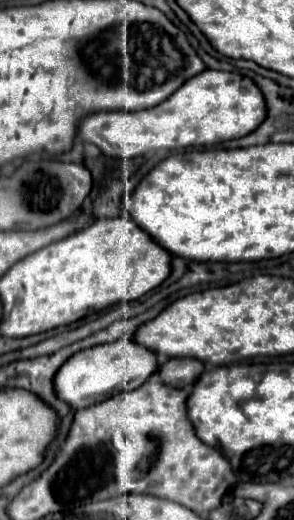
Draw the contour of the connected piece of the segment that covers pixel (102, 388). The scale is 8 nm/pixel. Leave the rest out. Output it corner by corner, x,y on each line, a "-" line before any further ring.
122,338
110,344
100,344
94,348
80,350
58,370
54,376
54,392
60,400
70,404
72,410
80,410
92,404
98,404
114,394
124,390
134,390
144,384
156,372
156,356
142,346
130,342
130,338

